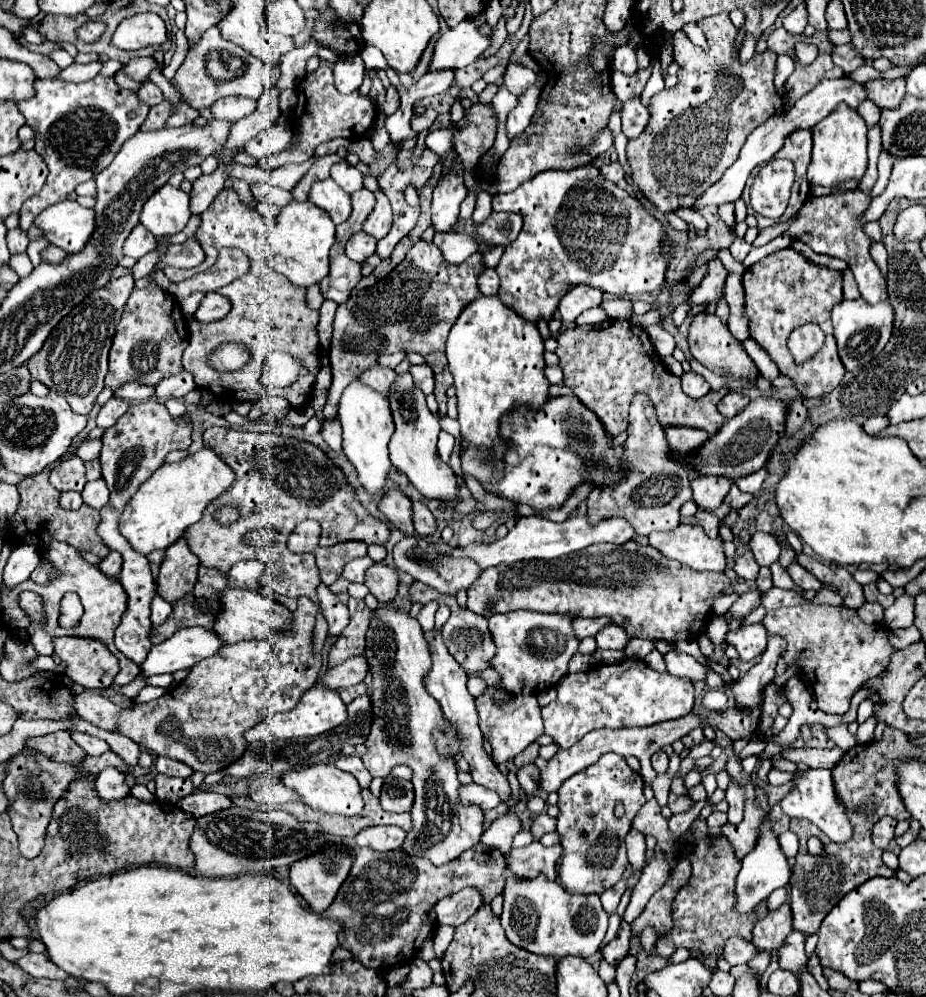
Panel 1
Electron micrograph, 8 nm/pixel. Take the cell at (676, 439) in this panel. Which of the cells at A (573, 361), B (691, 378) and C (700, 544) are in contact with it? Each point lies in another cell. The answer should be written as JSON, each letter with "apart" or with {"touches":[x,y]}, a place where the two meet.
{"A":{"touches":[689,425]},"B":"apart","C":"apart"}

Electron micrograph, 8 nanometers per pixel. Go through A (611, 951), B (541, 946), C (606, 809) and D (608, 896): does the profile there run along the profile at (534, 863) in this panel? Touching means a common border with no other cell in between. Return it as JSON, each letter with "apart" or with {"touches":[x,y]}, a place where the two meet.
{"A":"apart","B":{"touches":[531,878]},"C":{"touches":[557,861]},"D":"apart"}

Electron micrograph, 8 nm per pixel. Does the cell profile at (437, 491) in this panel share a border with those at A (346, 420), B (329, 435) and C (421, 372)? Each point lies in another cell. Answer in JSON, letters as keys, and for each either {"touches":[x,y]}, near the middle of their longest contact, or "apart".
{"A":{"touches":[392,433]},"B":"apart","C":{"touches":[415,384]}}

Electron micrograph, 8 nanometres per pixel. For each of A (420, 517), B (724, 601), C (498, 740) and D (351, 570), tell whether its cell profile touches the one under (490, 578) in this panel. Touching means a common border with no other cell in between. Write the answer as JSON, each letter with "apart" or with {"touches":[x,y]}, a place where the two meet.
{"A":"apart","B":{"touches":[713,603]},"C":{"touches":[533,610]},"D":"apart"}

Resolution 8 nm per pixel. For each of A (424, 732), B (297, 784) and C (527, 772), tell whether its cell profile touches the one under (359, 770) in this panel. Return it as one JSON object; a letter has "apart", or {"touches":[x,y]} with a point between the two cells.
{"A":{"touches":[366,767]},"B":{"touches":[347,772]},"C":"apart"}

